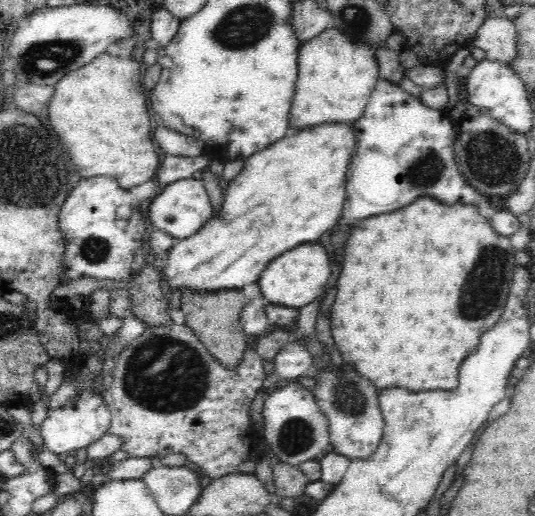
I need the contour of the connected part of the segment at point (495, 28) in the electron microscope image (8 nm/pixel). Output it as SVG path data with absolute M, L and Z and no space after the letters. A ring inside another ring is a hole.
M487 17L478 27L471 43L485 51L485 59L511 65L516 58L518 45L515 26L507 17Z

